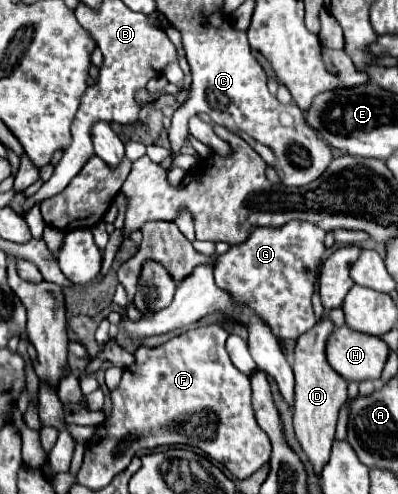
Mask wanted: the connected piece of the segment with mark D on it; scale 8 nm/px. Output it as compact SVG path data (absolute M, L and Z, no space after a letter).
M329 317L319 319L313 329L303 333L297 339L295 347L295 363L293 363L293 373L295 373L295 401L293 401L293 425L297 439L305 453L309 455L313 467L317 473L321 473L323 465L329 459L329 449L331 441L335 437L335 423L337 423L337 413L339 407L347 401L347 381L331 369L325 357L325 345L329 339L329 333L333 333L335 325Z

